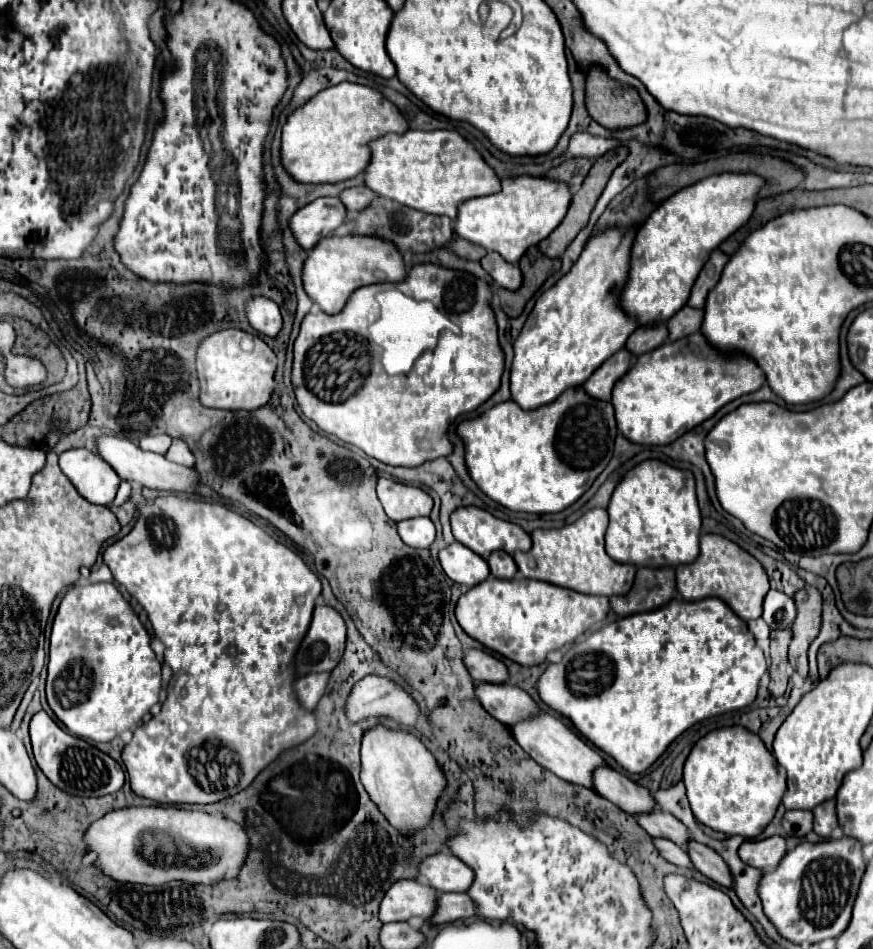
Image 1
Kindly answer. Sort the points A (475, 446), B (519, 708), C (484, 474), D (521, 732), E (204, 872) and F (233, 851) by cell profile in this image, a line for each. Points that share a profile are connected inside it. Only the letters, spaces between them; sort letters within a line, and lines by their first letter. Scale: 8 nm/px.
A C
B
D
E F

